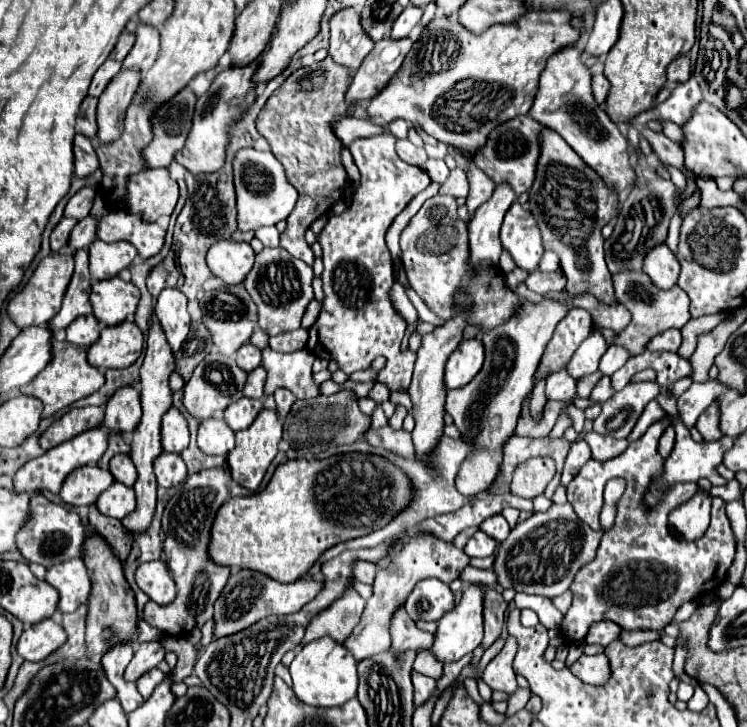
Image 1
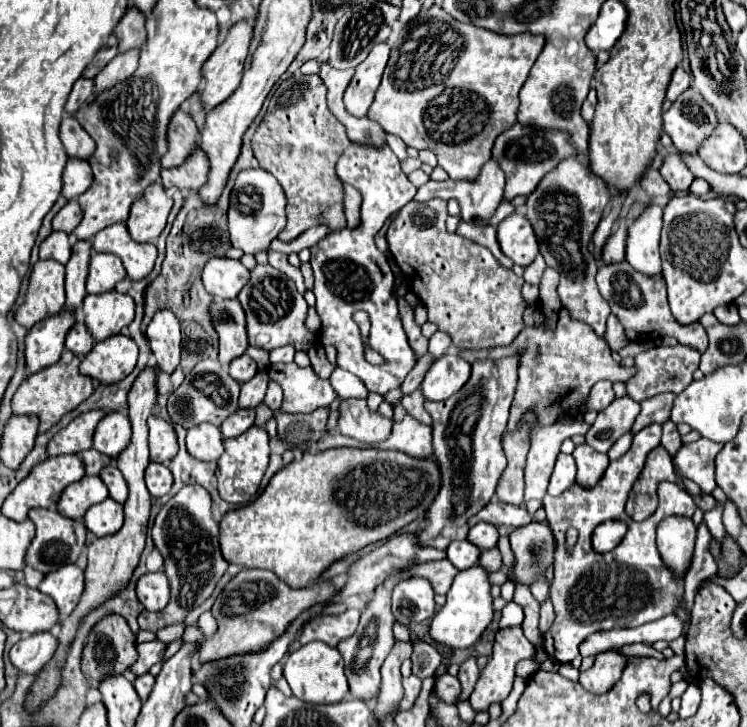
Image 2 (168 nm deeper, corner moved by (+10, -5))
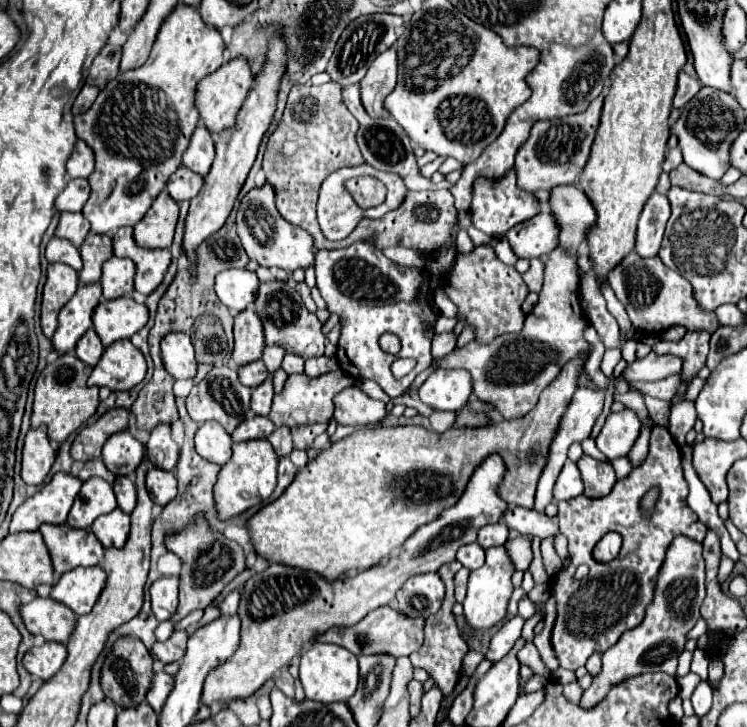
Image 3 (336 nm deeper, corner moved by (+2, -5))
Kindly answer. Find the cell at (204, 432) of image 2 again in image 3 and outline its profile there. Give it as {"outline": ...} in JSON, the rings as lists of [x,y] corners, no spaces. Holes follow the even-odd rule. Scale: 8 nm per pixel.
{"outline":[[[205,422],[195,434],[195,448],[205,460],[223,466],[231,458],[231,436],[217,422]]]}

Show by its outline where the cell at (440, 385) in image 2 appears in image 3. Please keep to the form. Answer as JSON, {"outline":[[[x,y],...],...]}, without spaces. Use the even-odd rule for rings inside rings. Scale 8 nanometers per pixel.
{"outline":[[[435,370],[417,394],[433,410],[459,412],[471,396],[471,376],[465,370]]]}

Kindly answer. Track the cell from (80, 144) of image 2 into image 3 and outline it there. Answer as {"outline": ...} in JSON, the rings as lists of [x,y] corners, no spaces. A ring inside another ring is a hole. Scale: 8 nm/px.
{"outline":[[[77,140],[75,150],[67,162],[67,174],[71,178],[87,178],[95,168],[95,158],[93,158],[93,150],[89,150],[89,146],[83,140]]]}

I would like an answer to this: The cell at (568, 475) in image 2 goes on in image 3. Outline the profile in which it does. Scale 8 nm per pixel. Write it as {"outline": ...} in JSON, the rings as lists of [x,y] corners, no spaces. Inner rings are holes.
{"outline":[[[567,460],[561,474],[559,474],[559,478],[557,478],[557,482],[555,482],[553,500],[555,502],[571,500],[579,494],[583,494],[583,482],[581,482],[581,476],[579,476],[579,468],[571,460]]]}

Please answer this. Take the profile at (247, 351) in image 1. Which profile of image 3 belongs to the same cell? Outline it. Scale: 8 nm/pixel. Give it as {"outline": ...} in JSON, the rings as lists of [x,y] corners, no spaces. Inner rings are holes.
{"outline":[[[261,360],[239,368],[239,380],[247,388],[257,388],[267,376],[269,376],[269,372],[267,372],[267,368],[265,368],[265,364]]]}

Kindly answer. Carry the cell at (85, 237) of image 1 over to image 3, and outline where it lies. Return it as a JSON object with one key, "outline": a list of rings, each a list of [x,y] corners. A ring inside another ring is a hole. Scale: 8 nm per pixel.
{"outline":[[[179,4],[163,22],[147,62],[139,68],[121,72],[99,92],[95,104],[87,112],[75,116],[77,138],[85,140],[85,144],[89,144],[95,154],[95,172],[87,178],[91,196],[81,210],[93,232],[113,234],[123,226],[135,226],[147,214],[153,200],[163,192],[169,176],[181,166],[181,156],[187,150],[191,134],[199,122],[199,112],[195,108],[195,88],[199,80],[223,66],[223,50],[225,46],[221,34],[213,28],[207,28],[195,8]]]}

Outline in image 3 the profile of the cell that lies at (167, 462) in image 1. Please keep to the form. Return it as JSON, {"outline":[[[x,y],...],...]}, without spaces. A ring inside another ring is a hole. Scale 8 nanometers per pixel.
{"outline":[[[149,468],[145,476],[145,486],[151,494],[151,500],[159,506],[169,504],[177,496],[177,480],[173,472],[161,468]]]}

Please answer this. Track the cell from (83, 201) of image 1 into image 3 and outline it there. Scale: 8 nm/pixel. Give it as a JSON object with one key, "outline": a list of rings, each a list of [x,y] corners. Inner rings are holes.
{"outline":[[[65,212],[61,216],[61,220],[59,220],[59,226],[55,230],[55,236],[57,238],[65,238],[73,246],[79,248],[83,244],[83,240],[85,240],[87,232],[89,232],[89,222],[85,220],[85,216],[81,212],[77,212],[77,214]]]}

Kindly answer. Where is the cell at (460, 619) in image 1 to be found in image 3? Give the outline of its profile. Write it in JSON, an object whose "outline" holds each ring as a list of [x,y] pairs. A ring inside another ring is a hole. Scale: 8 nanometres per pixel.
{"outline":[[[497,546],[497,548],[487,548],[487,560],[481,568],[473,570],[469,576],[469,588],[467,588],[467,598],[463,602],[465,608],[465,622],[471,630],[483,630],[483,628],[491,628],[497,622],[503,620],[503,616],[507,614],[507,602],[511,598],[513,592],[513,584],[511,584],[511,576],[515,572],[515,566],[505,550],[505,546]]]}

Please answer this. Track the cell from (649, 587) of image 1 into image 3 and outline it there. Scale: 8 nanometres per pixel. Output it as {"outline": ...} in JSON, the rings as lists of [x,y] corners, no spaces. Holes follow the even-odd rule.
{"outline":[[[655,426],[651,430],[647,460],[627,478],[617,480],[607,496],[587,498],[581,494],[557,504],[559,530],[569,540],[569,566],[567,570],[555,574],[549,590],[557,600],[551,646],[561,668],[575,672],[579,666],[585,666],[593,652],[603,654],[621,638],[623,632],[635,628],[643,620],[645,608],[653,600],[657,572],[675,536],[687,536],[703,542],[705,524],[687,506],[687,492],[689,488],[681,470],[681,450],[669,430]],[[651,488],[659,490],[659,498],[653,514],[645,516],[641,500]],[[607,532],[619,532],[623,544],[615,560],[601,564],[593,560],[591,550]],[[581,564],[589,566],[589,574],[583,580],[573,580],[575,570]]]}

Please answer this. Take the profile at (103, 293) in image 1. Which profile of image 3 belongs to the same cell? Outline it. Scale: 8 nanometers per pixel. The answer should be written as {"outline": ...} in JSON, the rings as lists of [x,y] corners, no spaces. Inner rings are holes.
{"outline":[[[129,296],[103,300],[93,312],[93,326],[103,346],[109,346],[123,338],[131,338],[147,324],[147,320],[147,306],[137,304]]]}

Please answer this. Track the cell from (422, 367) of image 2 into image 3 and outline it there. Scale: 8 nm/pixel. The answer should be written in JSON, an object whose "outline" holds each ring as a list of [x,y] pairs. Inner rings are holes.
{"outline":[[[451,330],[451,332],[443,332],[443,334],[435,334],[433,338],[433,358],[439,358],[439,356],[445,356],[449,352],[455,350],[455,342],[457,342],[457,334]]]}

